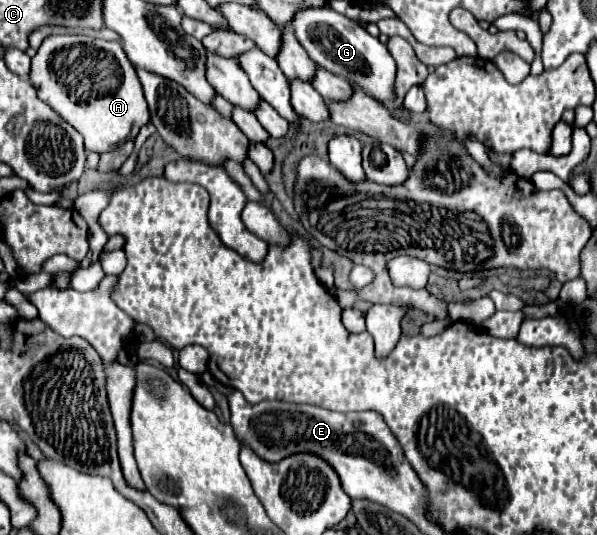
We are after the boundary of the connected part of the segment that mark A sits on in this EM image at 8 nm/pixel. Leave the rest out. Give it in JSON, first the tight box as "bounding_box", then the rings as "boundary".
{"bounding_box":[30,35,150,151],"boundary":[[[50,35],[42,41],[38,53],[32,57],[30,83],[36,87],[36,93],[44,103],[48,103],[60,117],[78,129],[78,133],[84,137],[86,151],[110,151],[112,147],[134,139],[140,127],[150,123],[148,103],[144,99],[140,79],[118,41],[94,39],[88,35]]]}

